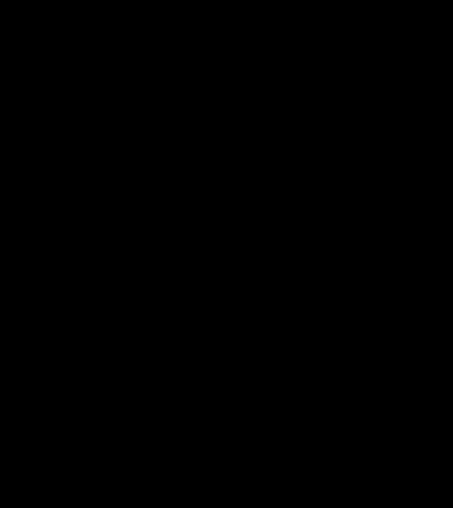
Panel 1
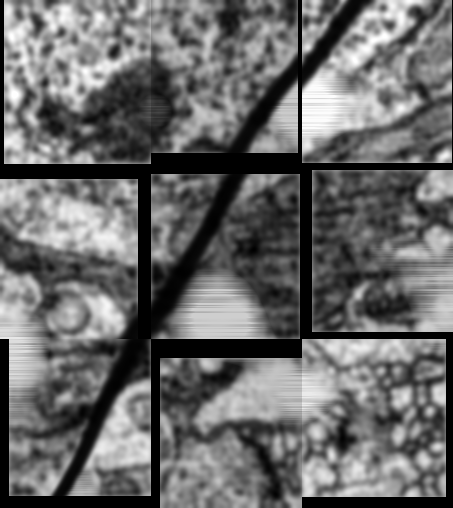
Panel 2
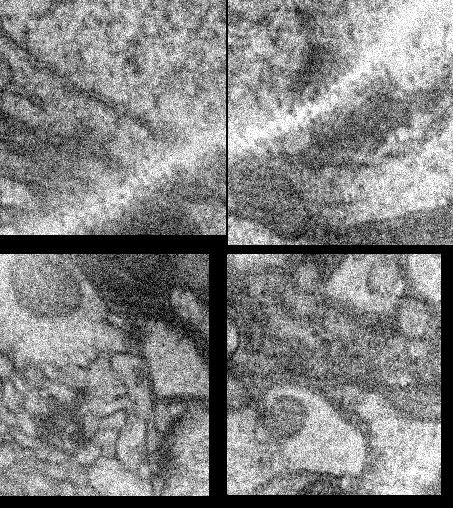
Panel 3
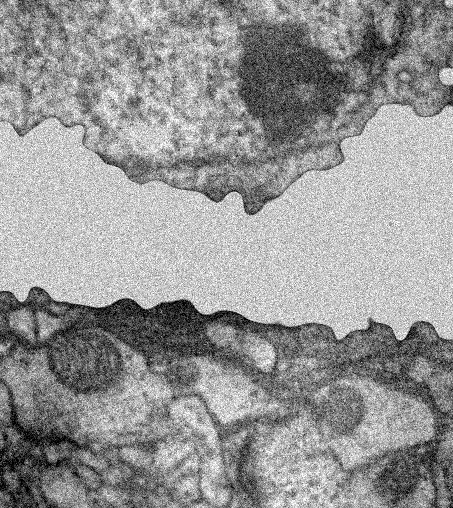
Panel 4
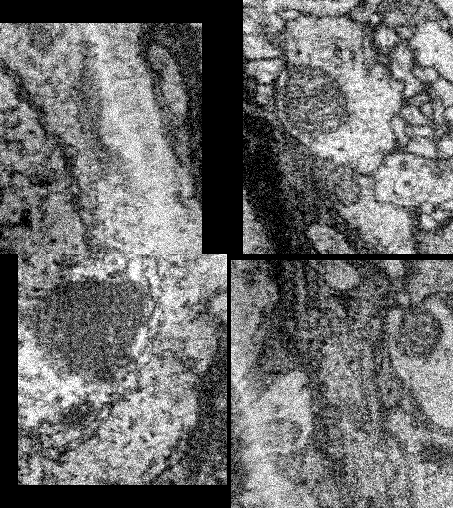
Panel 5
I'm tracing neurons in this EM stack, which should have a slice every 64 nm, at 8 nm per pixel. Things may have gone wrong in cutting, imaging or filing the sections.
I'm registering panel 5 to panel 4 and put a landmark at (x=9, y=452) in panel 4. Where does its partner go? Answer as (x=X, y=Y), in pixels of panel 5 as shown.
(x=374, y=0)

